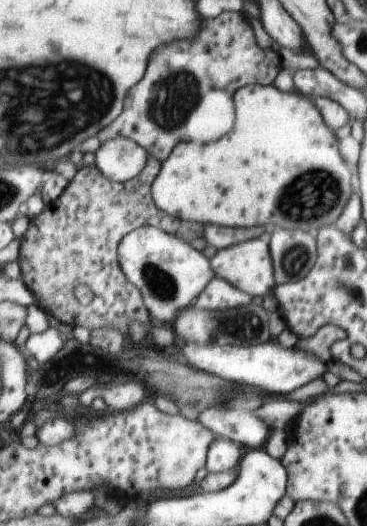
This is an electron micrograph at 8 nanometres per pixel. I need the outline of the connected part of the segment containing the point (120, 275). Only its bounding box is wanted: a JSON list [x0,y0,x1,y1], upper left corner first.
[20,155,205,337]

